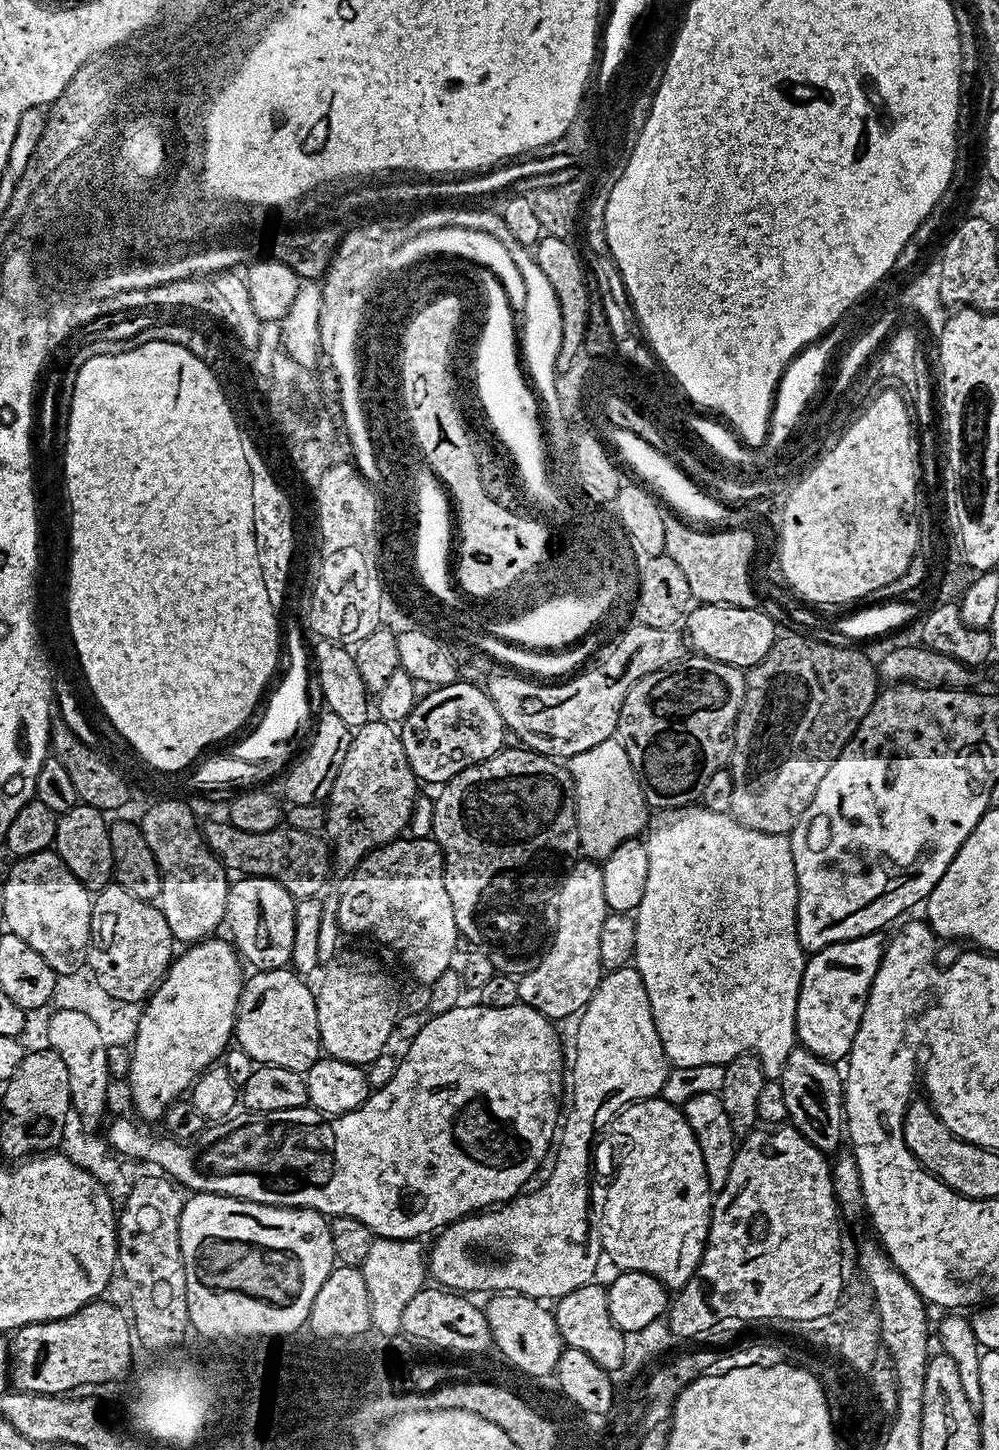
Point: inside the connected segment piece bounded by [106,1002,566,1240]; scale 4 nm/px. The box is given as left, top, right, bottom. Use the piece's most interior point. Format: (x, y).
(473, 1109)

